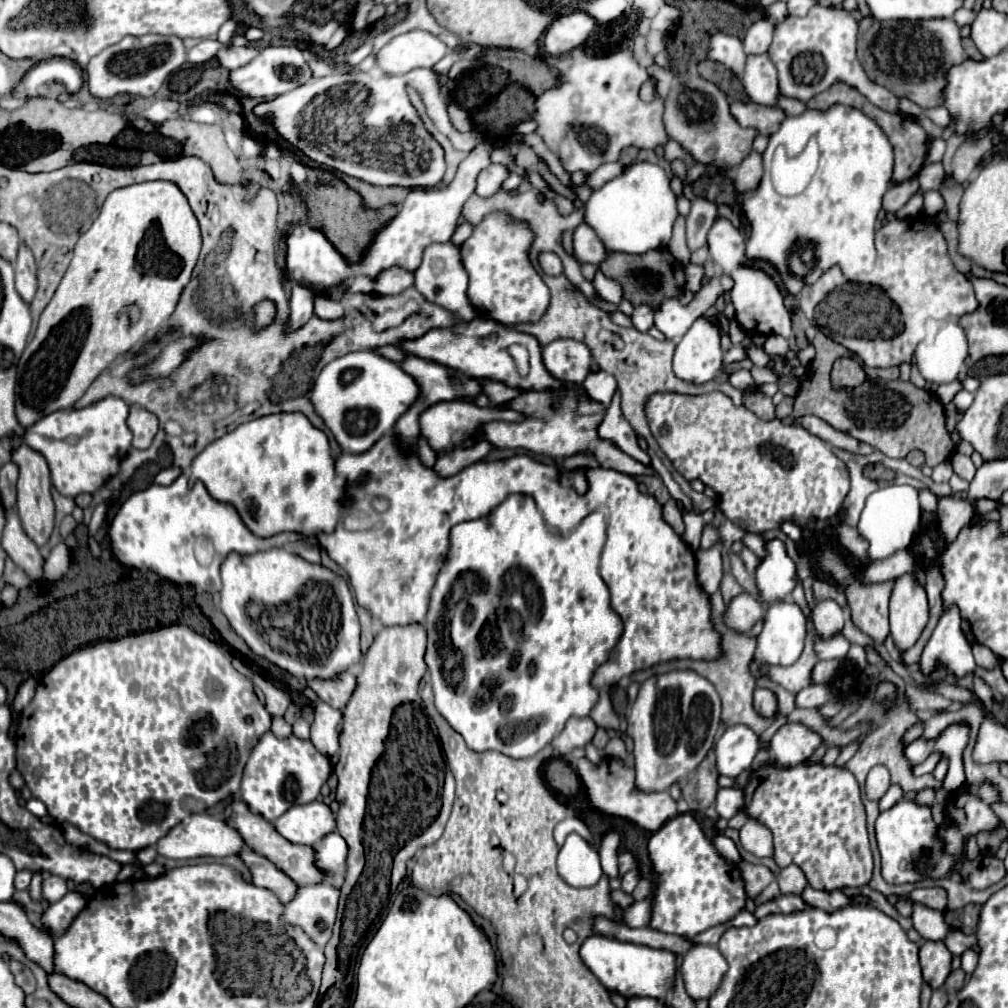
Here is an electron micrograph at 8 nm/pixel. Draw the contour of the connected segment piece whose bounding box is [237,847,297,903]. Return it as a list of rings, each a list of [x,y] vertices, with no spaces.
[[[243,847],[237,855],[249,867],[253,885],[273,891],[281,899],[281,903],[289,903],[295,897],[297,885],[283,871],[279,871],[269,859],[253,853],[249,847]]]

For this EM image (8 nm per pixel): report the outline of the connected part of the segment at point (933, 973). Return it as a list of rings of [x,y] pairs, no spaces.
[[[925,941],[919,949],[923,979],[933,987],[939,989],[949,975],[951,969],[951,953],[943,941]]]

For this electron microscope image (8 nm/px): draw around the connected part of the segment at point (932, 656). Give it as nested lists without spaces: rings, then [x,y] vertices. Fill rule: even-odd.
[[[951,605],[943,611],[931,639],[927,641],[921,655],[921,673],[927,675],[935,661],[947,665],[949,673],[963,677],[975,671],[975,661],[971,655],[971,645],[961,631],[961,615],[957,605]]]

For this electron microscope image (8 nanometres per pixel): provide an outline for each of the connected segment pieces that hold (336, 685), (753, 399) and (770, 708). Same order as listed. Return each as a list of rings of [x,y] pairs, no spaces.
[[[345,671],[343,675],[339,675],[337,679],[331,679],[331,681],[311,679],[305,683],[319,695],[319,699],[323,703],[331,705],[333,709],[343,709],[357,687],[357,679],[355,679],[353,671]]]
[[[747,391],[743,397],[743,403],[749,411],[753,411],[757,417],[771,421],[771,417],[767,417],[767,413],[771,413],[771,399],[767,395],[763,395],[761,391]]]
[[[757,687],[757,689],[753,691],[753,707],[755,707],[761,715],[765,715],[765,717],[773,715],[773,713],[777,711],[777,697],[775,697],[775,693],[773,693],[771,689]]]

